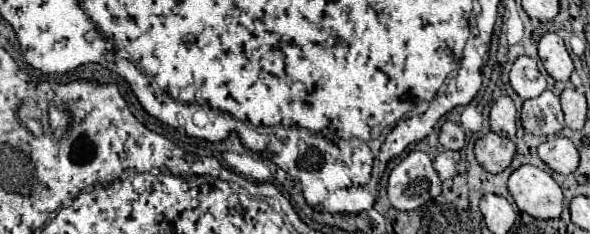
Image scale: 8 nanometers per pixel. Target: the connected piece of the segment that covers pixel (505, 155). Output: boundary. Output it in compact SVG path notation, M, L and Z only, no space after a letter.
M489 132L485 138L475 142L477 162L491 174L499 174L505 168L509 168L515 154L517 154L515 142L511 138L497 136L495 132Z

